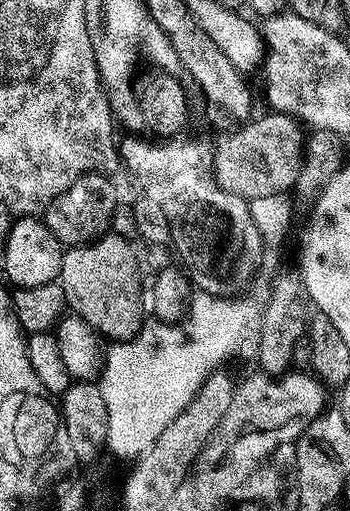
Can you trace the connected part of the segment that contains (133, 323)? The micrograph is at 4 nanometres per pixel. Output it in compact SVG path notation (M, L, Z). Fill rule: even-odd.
M113 232L86 243L85 246L71 246L63 253L60 281L64 288L67 307L78 314L99 335L106 340L125 340L133 337L143 325L144 291L138 279L139 259L134 259L134 250L127 239Z

